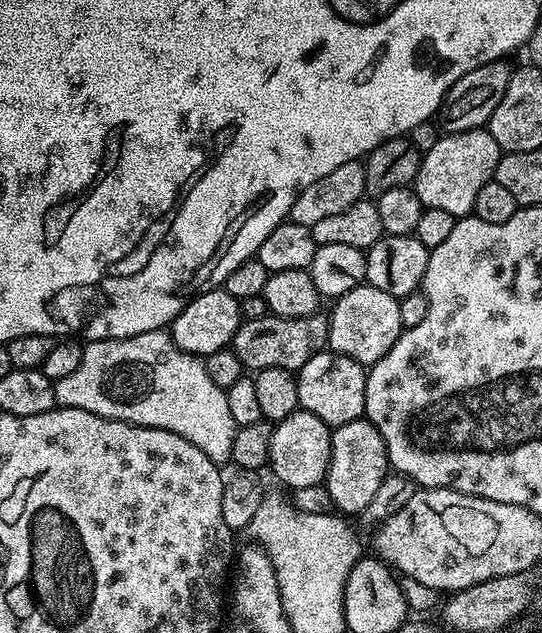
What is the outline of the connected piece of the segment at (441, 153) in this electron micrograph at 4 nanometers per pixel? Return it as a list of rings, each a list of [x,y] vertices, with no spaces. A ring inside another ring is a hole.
[[[486,128],[437,137],[434,148],[423,151],[414,189],[425,208],[442,208],[457,216],[473,213],[478,192],[494,178],[500,145]]]

